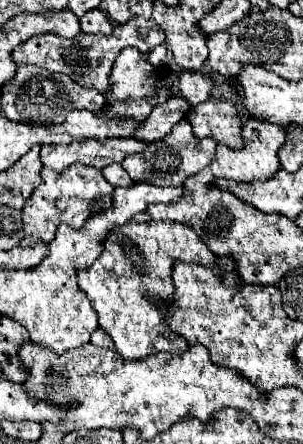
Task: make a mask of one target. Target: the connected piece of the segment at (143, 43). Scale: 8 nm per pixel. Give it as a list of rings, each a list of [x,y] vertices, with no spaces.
[[[133,17],[125,25],[115,25],[115,31],[111,31],[111,67],[123,47],[137,47],[143,51],[143,55],[149,55],[157,45],[163,43],[163,29],[153,19]]]

